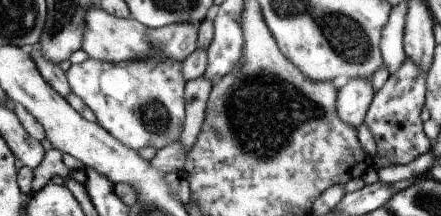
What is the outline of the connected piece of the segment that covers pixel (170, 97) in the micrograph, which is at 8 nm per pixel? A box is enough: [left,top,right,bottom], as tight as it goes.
[66,58,188,152]

